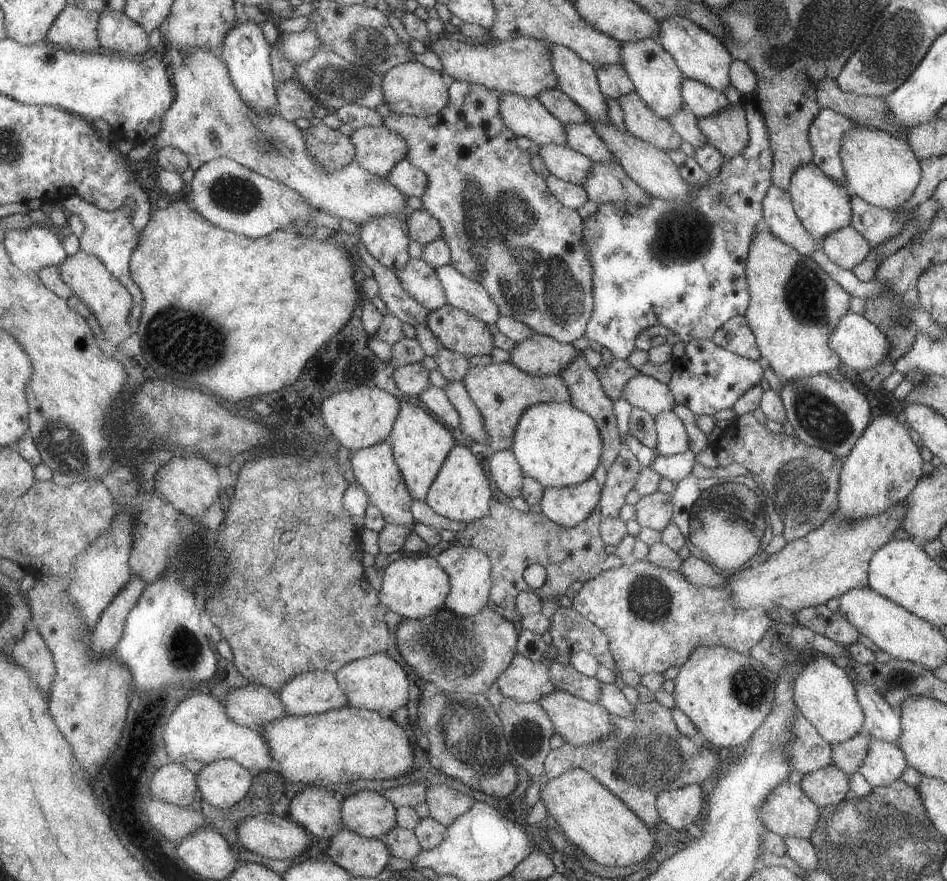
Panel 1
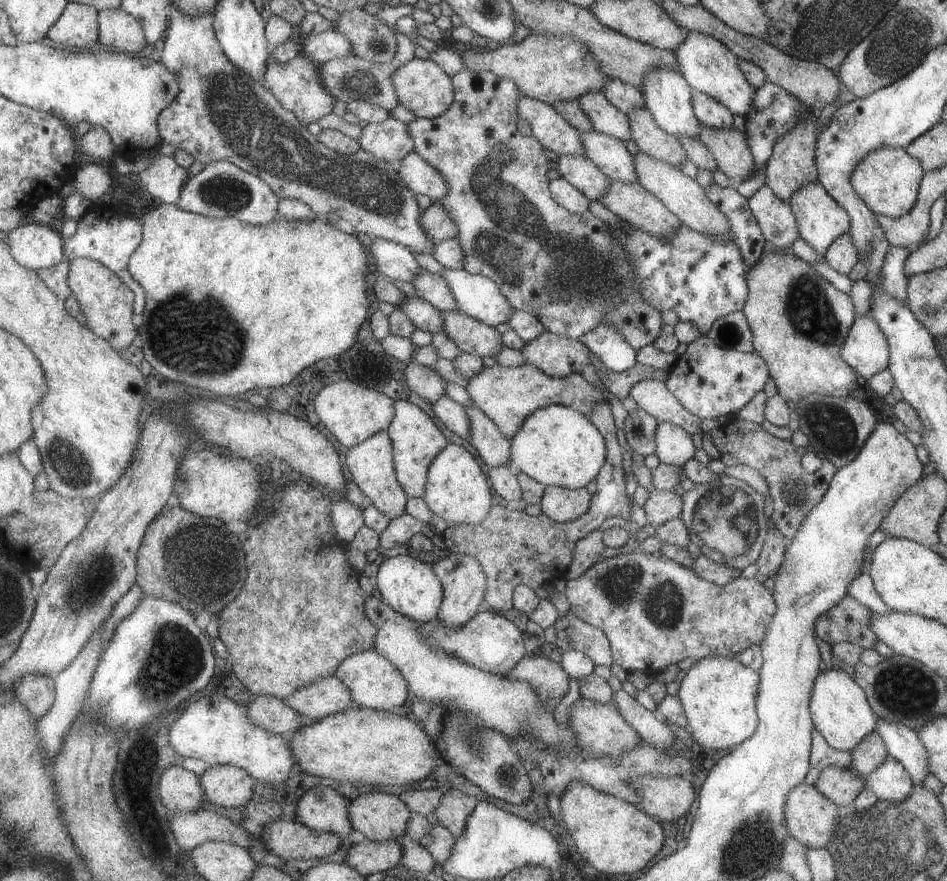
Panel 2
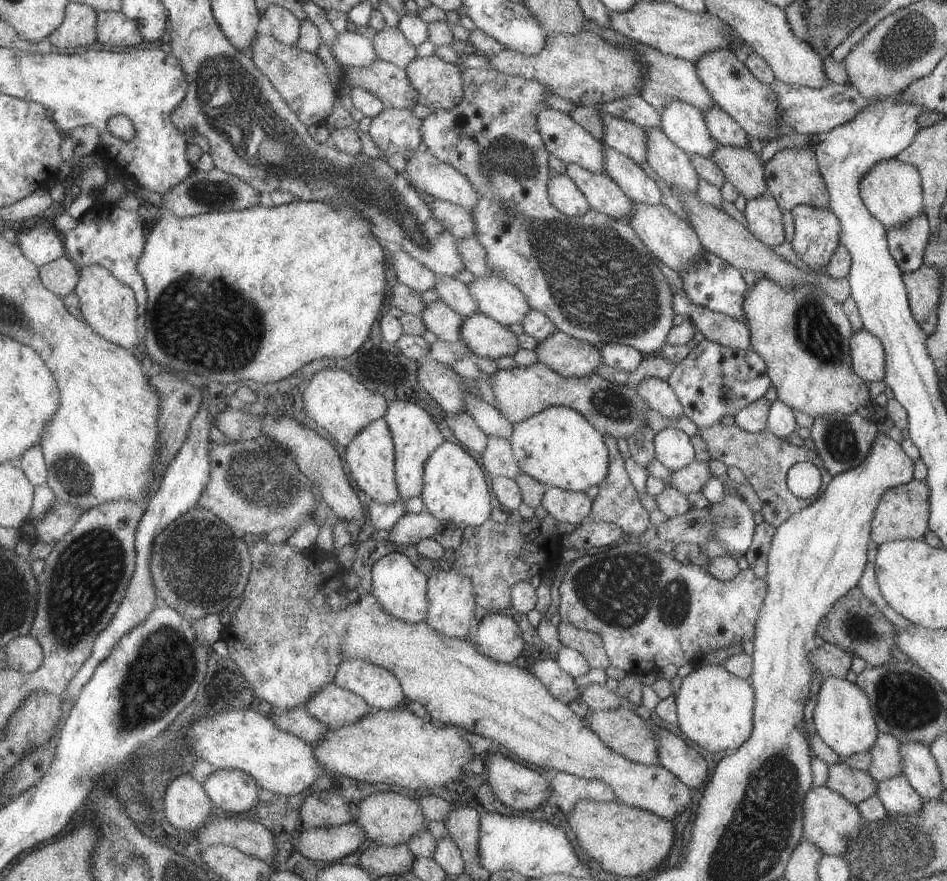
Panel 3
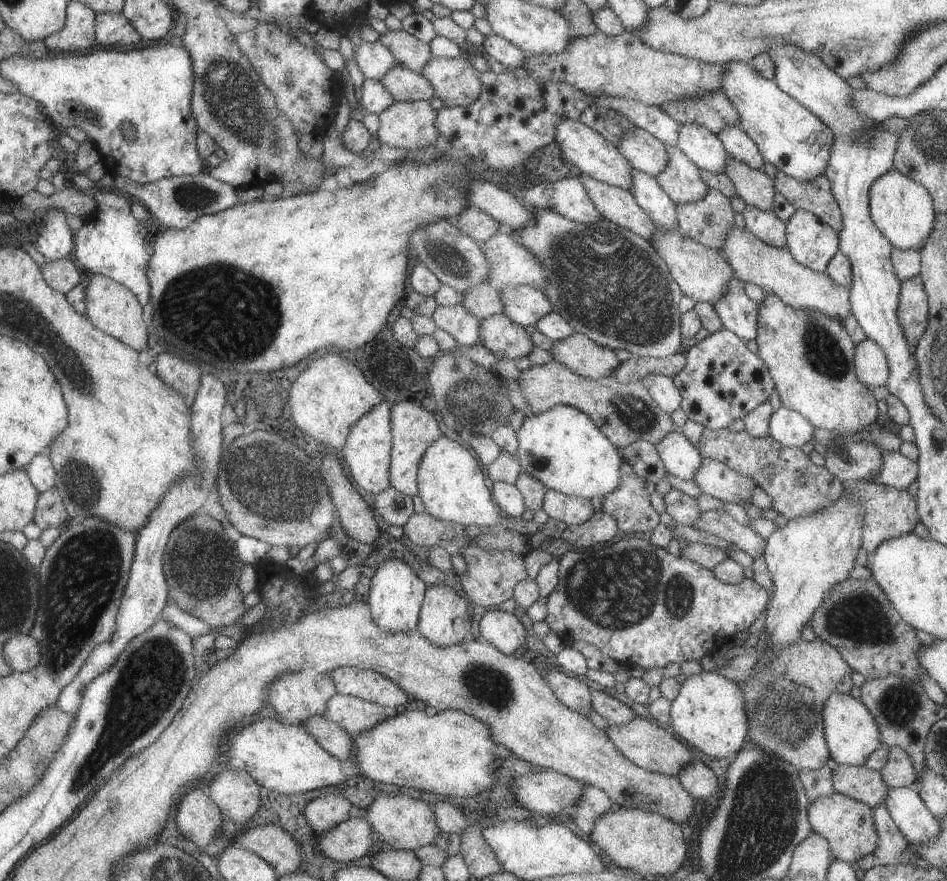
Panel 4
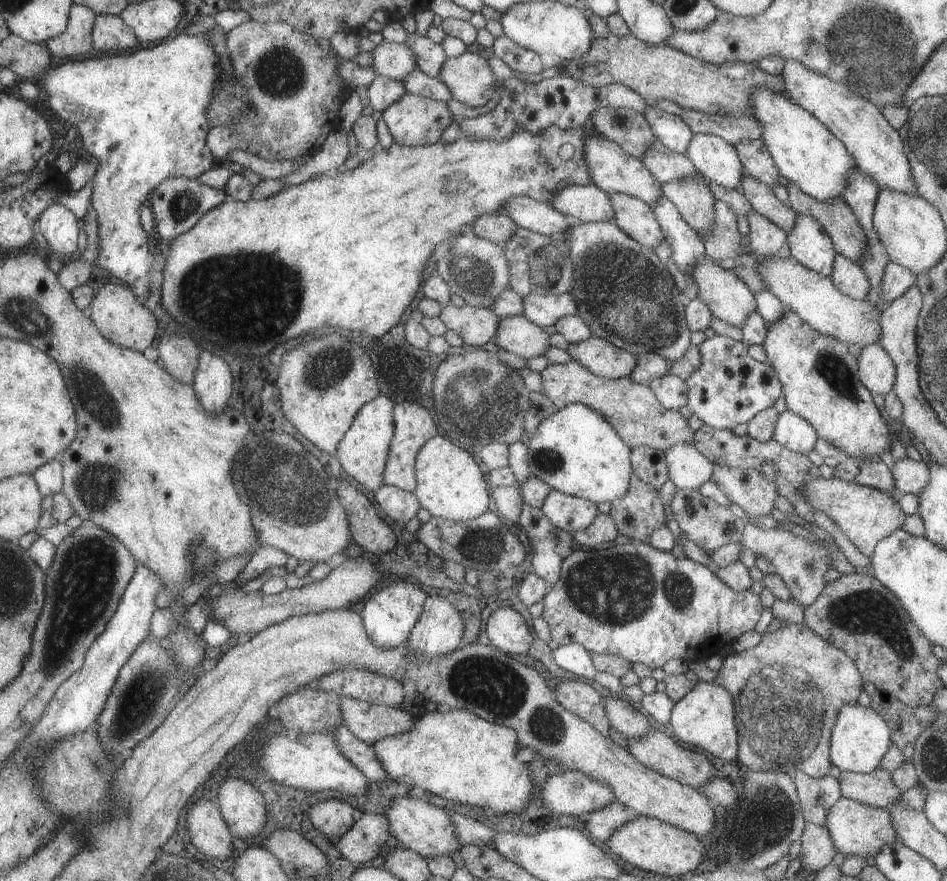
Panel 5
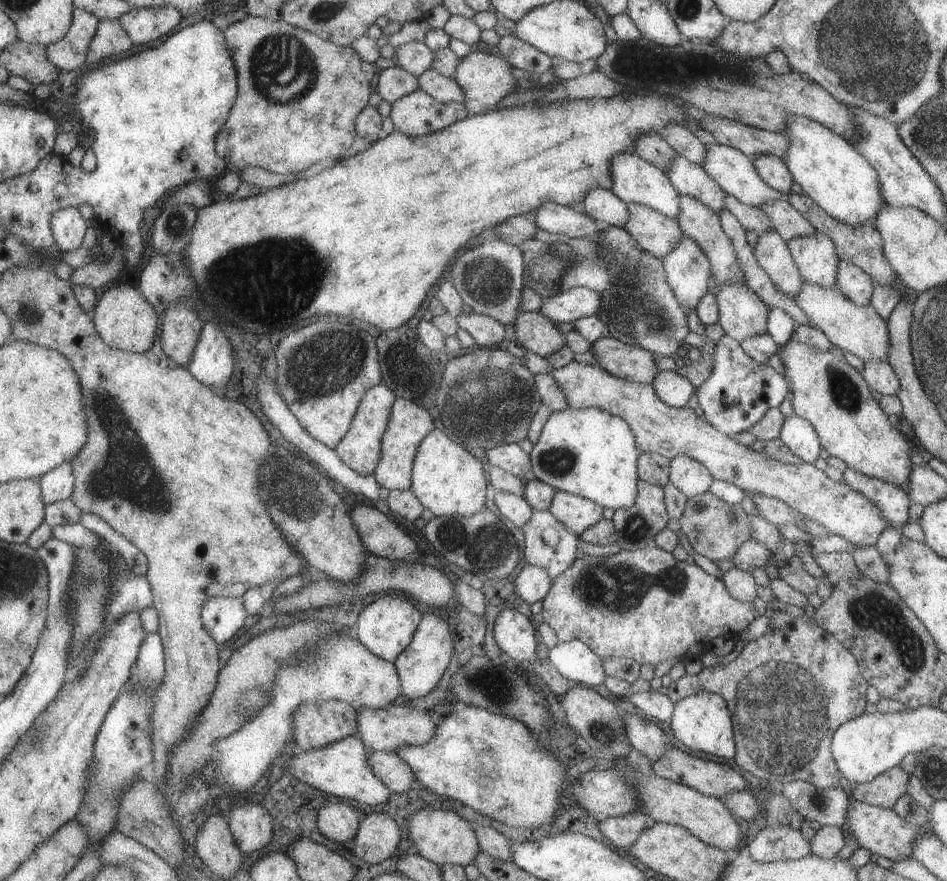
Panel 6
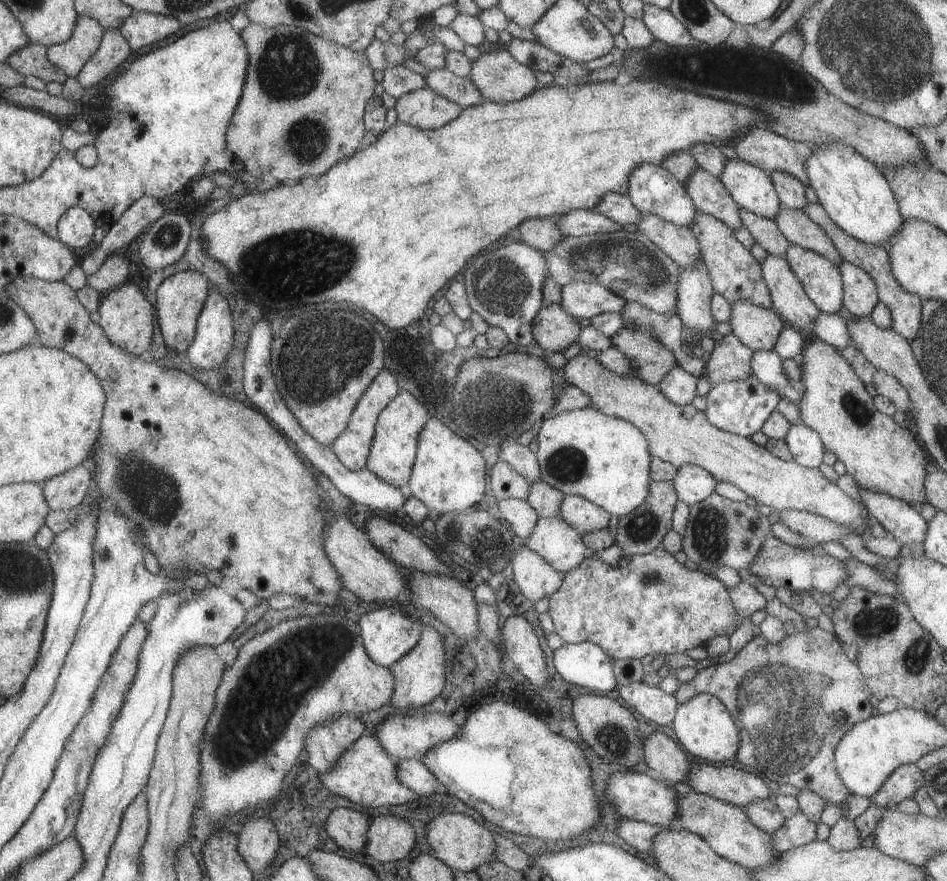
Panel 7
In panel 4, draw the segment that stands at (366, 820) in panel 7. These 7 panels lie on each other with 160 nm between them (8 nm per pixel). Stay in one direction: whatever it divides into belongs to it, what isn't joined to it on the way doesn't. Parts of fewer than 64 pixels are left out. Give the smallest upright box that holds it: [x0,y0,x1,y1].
[304,793,353,836]

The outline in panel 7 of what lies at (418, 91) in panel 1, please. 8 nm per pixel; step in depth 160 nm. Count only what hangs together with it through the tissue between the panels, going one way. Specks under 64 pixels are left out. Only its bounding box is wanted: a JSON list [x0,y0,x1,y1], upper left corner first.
[469,50,537,103]

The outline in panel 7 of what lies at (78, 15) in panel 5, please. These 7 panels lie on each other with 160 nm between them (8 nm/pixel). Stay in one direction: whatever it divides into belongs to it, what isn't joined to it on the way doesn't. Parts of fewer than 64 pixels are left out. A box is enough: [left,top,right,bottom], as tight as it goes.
[48,15,106,78]

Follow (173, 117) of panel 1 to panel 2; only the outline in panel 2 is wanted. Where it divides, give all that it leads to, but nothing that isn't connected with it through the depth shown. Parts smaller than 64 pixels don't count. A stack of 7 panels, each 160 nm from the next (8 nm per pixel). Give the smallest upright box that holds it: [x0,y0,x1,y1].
[158,4,435,254]

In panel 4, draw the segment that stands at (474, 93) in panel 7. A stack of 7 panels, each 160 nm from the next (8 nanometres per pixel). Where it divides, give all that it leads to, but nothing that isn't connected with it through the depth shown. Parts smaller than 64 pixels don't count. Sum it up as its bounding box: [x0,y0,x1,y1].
[380,64,435,102]

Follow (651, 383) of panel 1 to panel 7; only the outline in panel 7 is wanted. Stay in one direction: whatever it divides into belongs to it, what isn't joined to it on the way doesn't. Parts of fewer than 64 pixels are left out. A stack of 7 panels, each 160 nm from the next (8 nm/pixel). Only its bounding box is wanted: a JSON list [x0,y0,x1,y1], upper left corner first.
[654,365,697,405]

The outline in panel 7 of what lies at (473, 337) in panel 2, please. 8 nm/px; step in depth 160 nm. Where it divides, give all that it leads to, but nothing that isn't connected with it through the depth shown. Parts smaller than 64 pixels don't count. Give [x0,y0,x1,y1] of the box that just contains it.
[532,304,580,352]

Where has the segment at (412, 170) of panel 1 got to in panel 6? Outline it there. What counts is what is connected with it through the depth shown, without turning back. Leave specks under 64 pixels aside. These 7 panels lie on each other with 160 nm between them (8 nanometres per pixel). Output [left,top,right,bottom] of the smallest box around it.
[529,202,607,238]

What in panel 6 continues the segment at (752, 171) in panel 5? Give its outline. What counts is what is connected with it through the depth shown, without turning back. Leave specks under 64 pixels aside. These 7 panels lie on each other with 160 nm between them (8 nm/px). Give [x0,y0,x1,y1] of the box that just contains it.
[750,155,792,196]

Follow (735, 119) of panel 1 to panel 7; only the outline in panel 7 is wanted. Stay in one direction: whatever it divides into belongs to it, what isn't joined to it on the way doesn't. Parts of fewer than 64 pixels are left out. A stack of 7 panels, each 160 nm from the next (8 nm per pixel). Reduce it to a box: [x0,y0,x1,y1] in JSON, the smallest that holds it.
[772,206,842,266]

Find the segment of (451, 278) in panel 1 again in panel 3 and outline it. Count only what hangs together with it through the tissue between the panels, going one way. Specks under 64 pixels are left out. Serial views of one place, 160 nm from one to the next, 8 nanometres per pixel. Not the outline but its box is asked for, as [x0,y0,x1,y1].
[467,275,531,327]

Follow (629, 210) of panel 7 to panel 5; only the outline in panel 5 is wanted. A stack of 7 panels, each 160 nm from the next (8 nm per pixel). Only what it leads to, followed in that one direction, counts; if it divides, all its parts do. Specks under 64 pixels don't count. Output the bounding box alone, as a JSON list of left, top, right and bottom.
[549,183,613,223]

